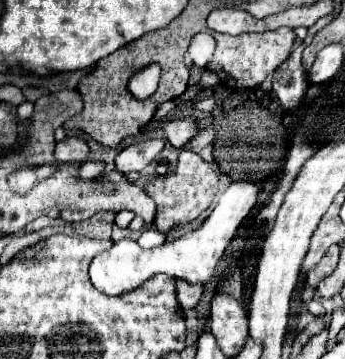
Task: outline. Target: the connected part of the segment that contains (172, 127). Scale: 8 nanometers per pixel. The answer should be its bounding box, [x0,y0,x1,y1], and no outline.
[155,117,201,149]

